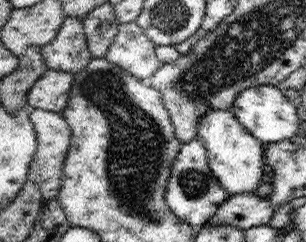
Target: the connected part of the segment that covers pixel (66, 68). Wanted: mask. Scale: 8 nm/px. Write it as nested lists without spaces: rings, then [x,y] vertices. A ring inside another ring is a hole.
[[[68,16],[56,37],[41,46],[41,54],[50,69],[73,74],[86,69],[93,55],[87,46],[83,20]]]

